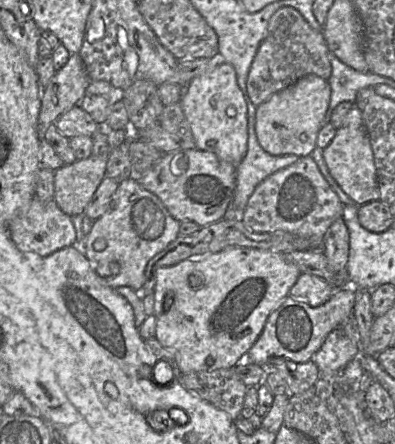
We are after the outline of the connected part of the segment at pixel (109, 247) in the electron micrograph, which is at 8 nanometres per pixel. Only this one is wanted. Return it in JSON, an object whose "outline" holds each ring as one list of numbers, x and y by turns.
{"outline":[[132,178,118,184,109,210,93,221,90,233,85,236,84,254,95,272,105,280,108,286,114,289,122,286,130,287,141,295,140,291,145,283,145,270,148,262,179,236,180,222,170,215,156,195,144,189]]}

